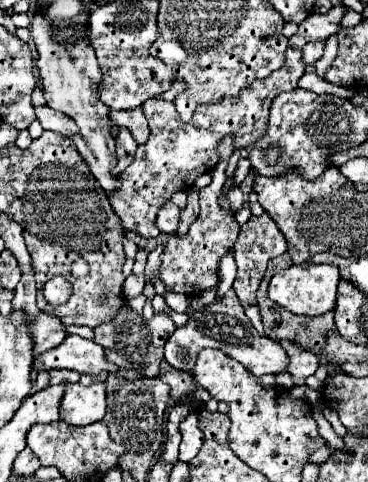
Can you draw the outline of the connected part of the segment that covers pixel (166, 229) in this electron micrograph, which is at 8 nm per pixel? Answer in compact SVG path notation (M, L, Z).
M169 200L157 214L157 220L155 220L157 228L163 232L163 234L175 234L177 232L177 226L179 226L179 208Z

